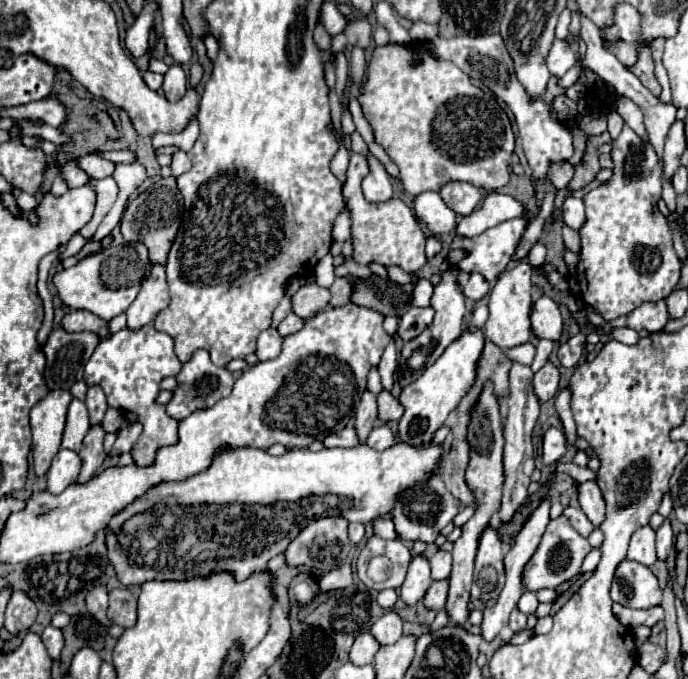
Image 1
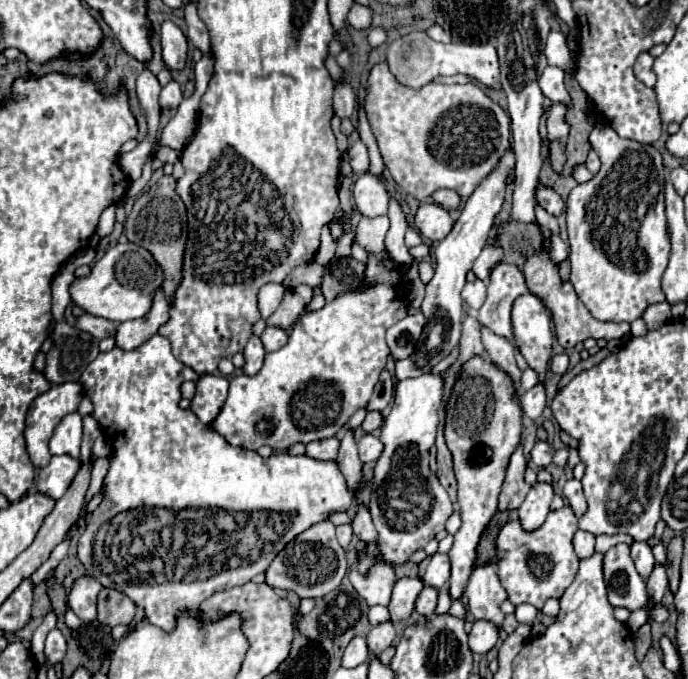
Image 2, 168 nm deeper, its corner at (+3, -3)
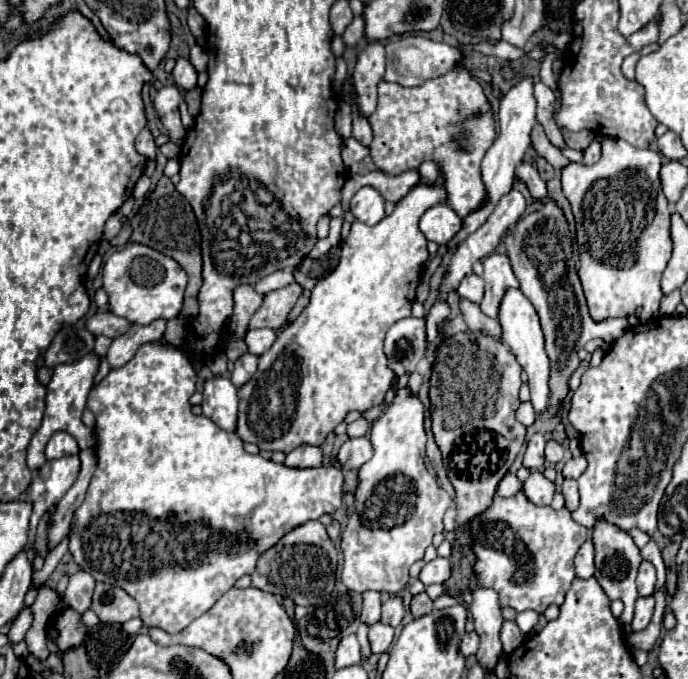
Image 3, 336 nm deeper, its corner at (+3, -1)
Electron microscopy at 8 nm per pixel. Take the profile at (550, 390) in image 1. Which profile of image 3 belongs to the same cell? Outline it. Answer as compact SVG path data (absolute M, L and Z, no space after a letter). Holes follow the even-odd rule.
M530 401L520 403L520 407L518 407L518 411L516 411L516 419L518 419L520 423L524 423L526 427L530 427L530 425L536 421L536 411L534 411L534 407L532 407Z

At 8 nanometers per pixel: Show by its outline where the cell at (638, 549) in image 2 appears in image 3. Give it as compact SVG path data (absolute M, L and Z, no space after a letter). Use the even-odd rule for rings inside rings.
M642 561L640 563L636 583L638 583L638 593L640 595L654 593L654 587L656 587L656 569L654 569L654 565L650 561Z

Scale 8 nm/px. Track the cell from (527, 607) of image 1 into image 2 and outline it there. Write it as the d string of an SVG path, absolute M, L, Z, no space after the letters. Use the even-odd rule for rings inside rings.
M524 603L524 605L518 605L518 607L516 607L516 613L514 613L514 615L516 615L516 619L518 619L520 623L532 625L532 623L534 623L536 613L538 613L538 609L536 609L536 607L532 607L532 605Z

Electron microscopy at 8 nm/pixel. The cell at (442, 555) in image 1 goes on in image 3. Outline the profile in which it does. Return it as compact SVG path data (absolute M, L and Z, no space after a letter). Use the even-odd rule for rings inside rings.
M436 557L434 561L426 563L426 567L420 571L420 581L424 585L444 583L448 577L450 577L450 561L444 557Z

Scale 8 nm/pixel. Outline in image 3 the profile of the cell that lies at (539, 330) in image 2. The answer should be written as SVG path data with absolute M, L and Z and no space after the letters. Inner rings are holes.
M512 289L512 291L506 291L506 295L500 303L498 319L500 319L502 331L504 331L504 343L510 347L516 361L522 365L522 369L528 375L530 401L536 407L536 413L542 413L548 407L548 395L550 395L550 387L548 387L550 359L548 359L546 347L544 347L544 333L540 327L540 317L538 317L536 309L532 307L532 303L524 297L524 293L520 289Z

